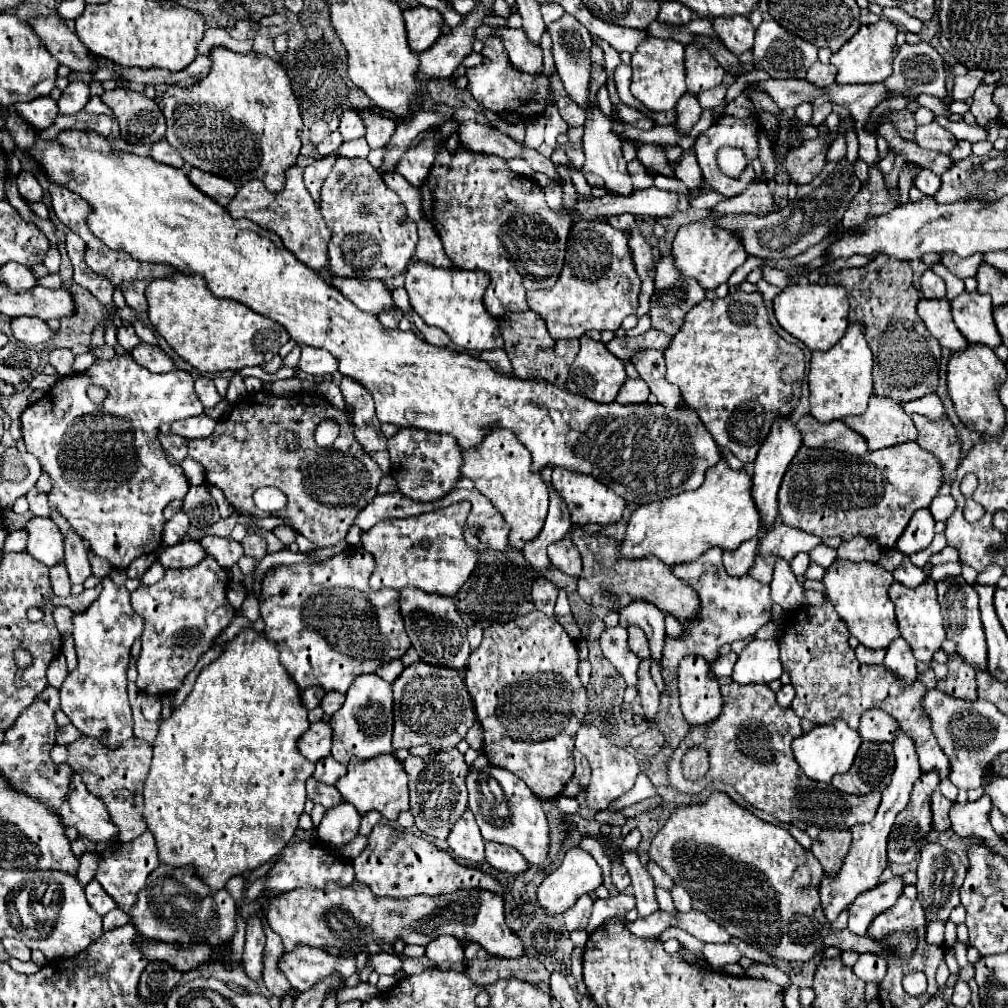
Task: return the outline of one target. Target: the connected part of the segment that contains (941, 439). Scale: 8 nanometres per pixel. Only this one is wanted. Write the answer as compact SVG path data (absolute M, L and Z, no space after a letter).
M912 414L912 422L918 430L916 442L940 460L944 468L944 482L948 482L962 458L962 442L954 424L948 418L942 418L942 422L930 422L930 418L922 418L920 414Z

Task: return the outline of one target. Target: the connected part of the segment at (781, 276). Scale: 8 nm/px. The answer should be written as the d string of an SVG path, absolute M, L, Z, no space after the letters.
M764 268L762 276L766 282L778 286L778 288L786 288L788 286L788 274L782 270L772 270L772 268Z

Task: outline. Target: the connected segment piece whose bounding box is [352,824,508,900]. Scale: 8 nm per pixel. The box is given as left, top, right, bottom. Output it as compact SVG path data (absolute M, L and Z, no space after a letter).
M376 824L368 836L368 846L364 852L352 860L356 870L356 880L370 886L376 896L390 896L396 900L404 900L410 896L426 894L426 896L440 896L450 894L456 890L490 890L492 894L506 896L506 884L500 882L494 874L482 872L480 868L466 868L456 862L448 852L430 844L422 836L412 832L396 830L390 824Z

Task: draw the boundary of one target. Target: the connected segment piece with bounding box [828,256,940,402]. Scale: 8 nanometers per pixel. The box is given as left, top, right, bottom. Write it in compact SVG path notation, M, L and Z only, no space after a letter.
M878 256L862 268L842 268L828 274L830 284L842 284L848 292L850 314L854 322L866 324L866 340L874 354L874 392L896 402L918 400L938 386L940 344L930 336L924 322L916 314L918 290L912 284L908 262Z

